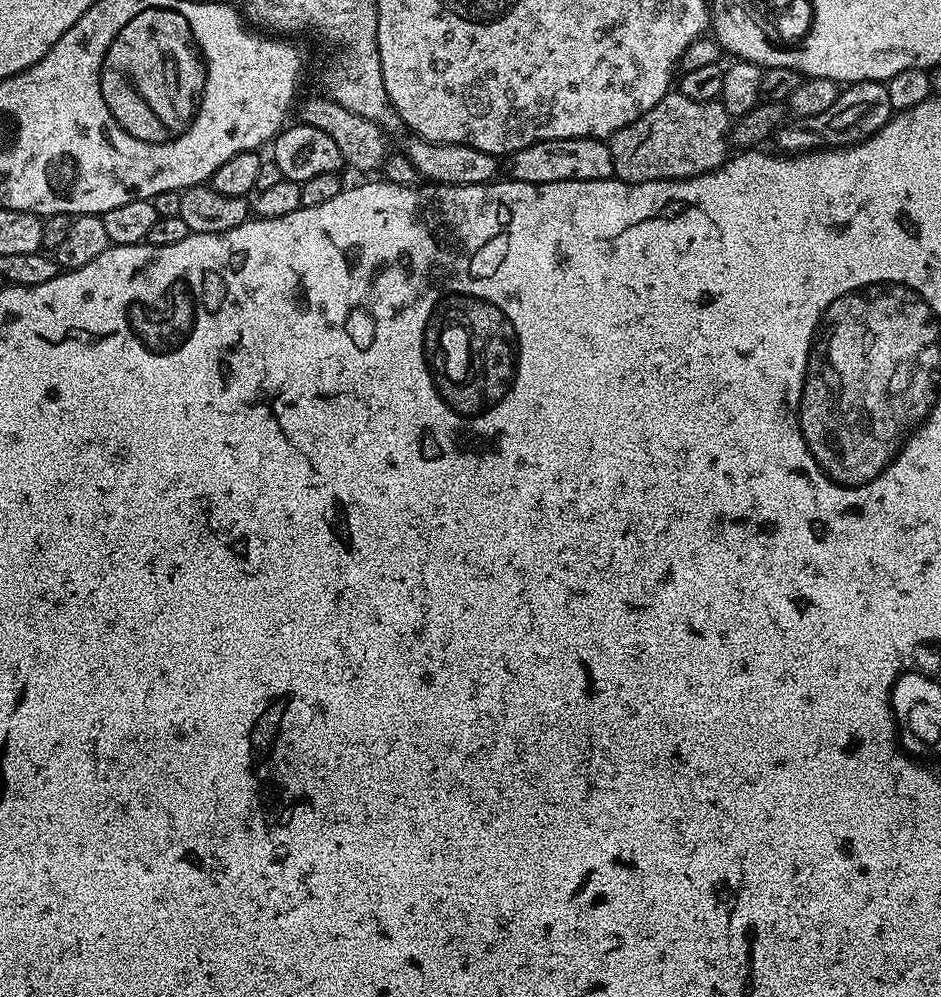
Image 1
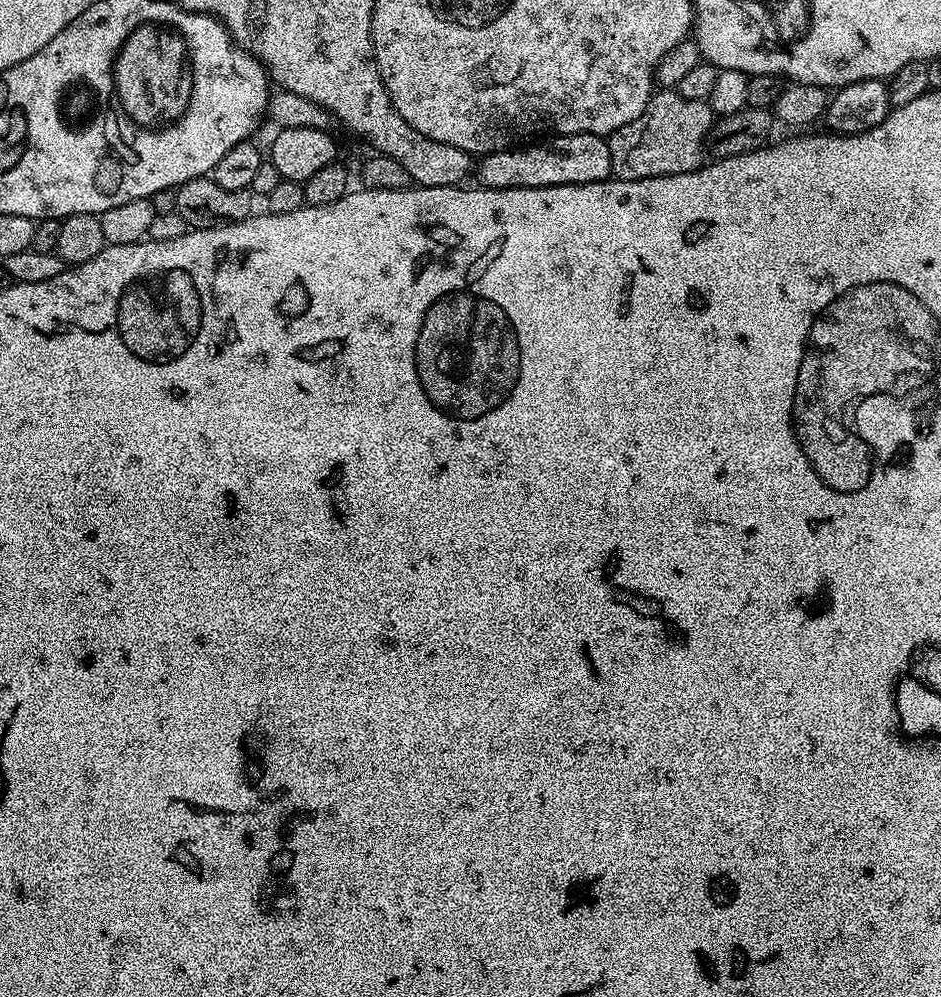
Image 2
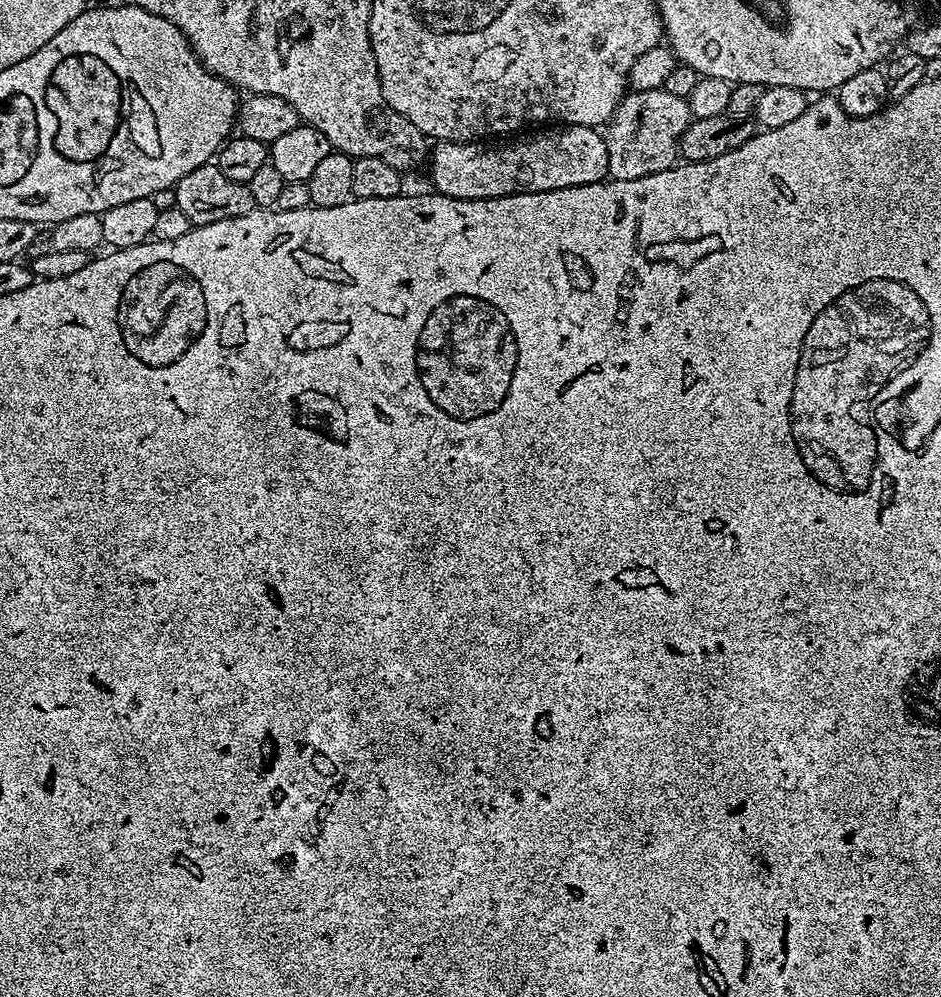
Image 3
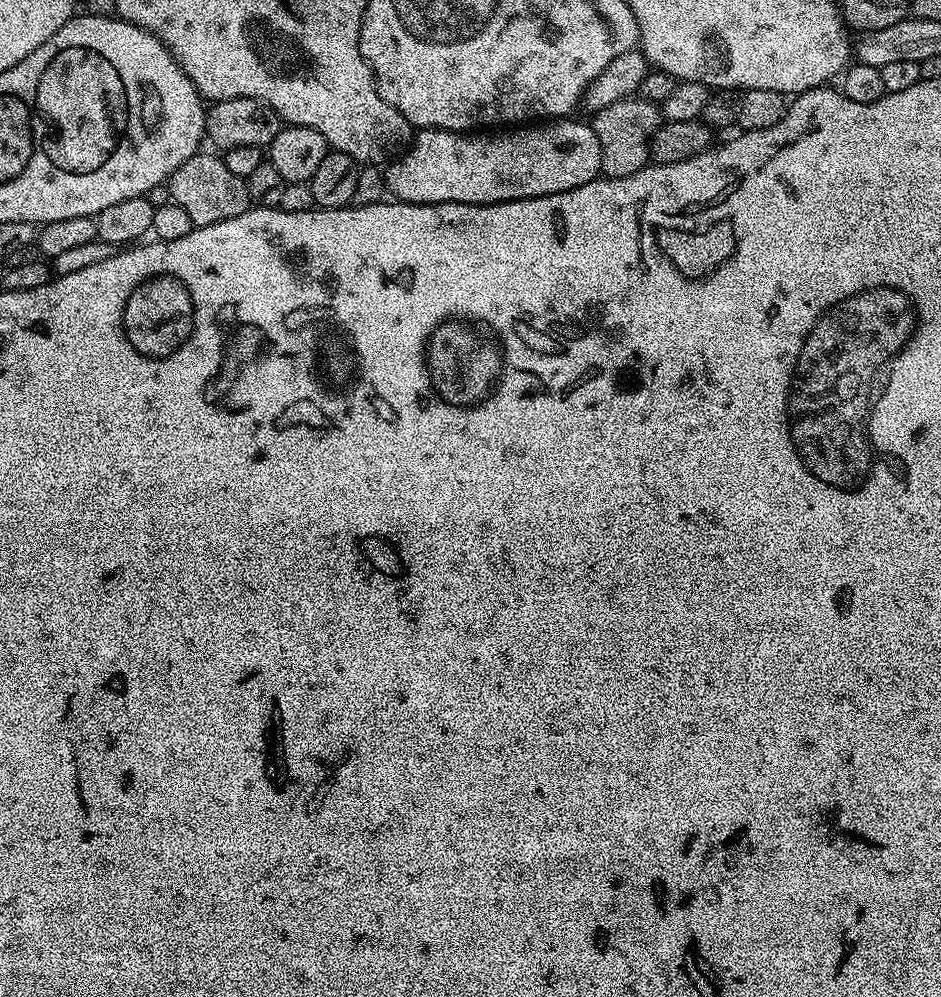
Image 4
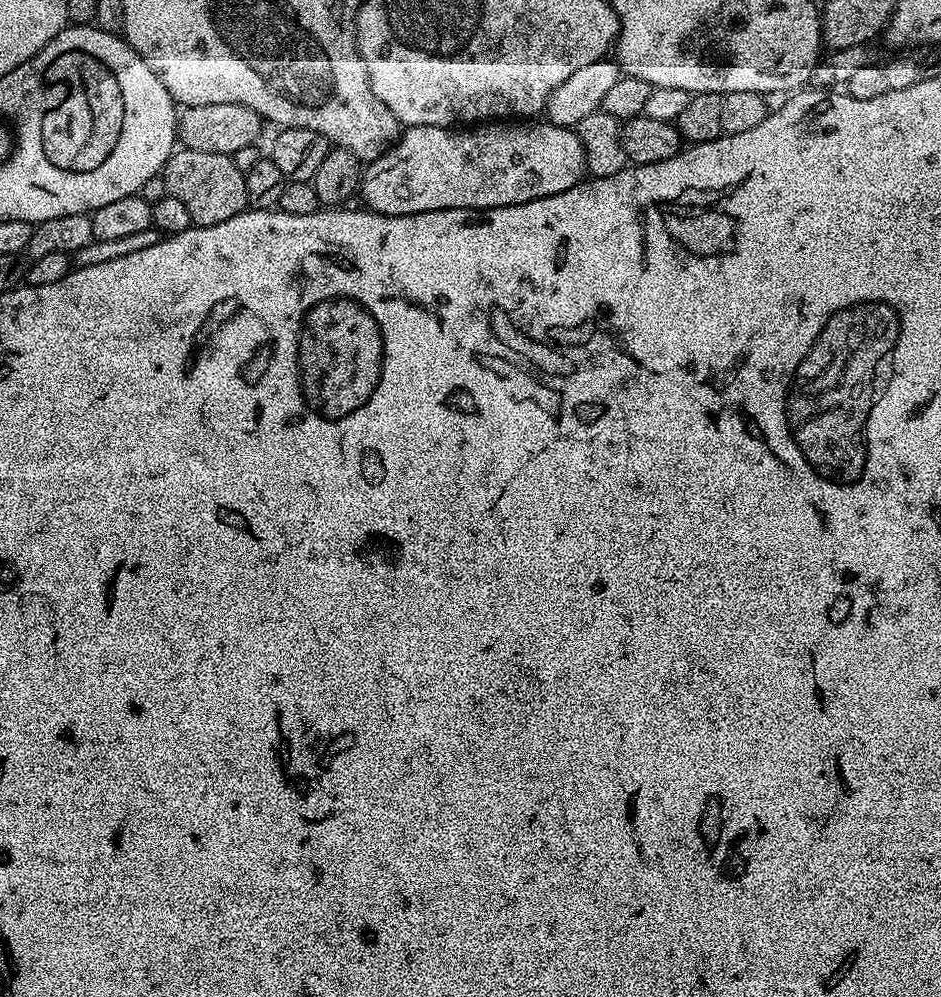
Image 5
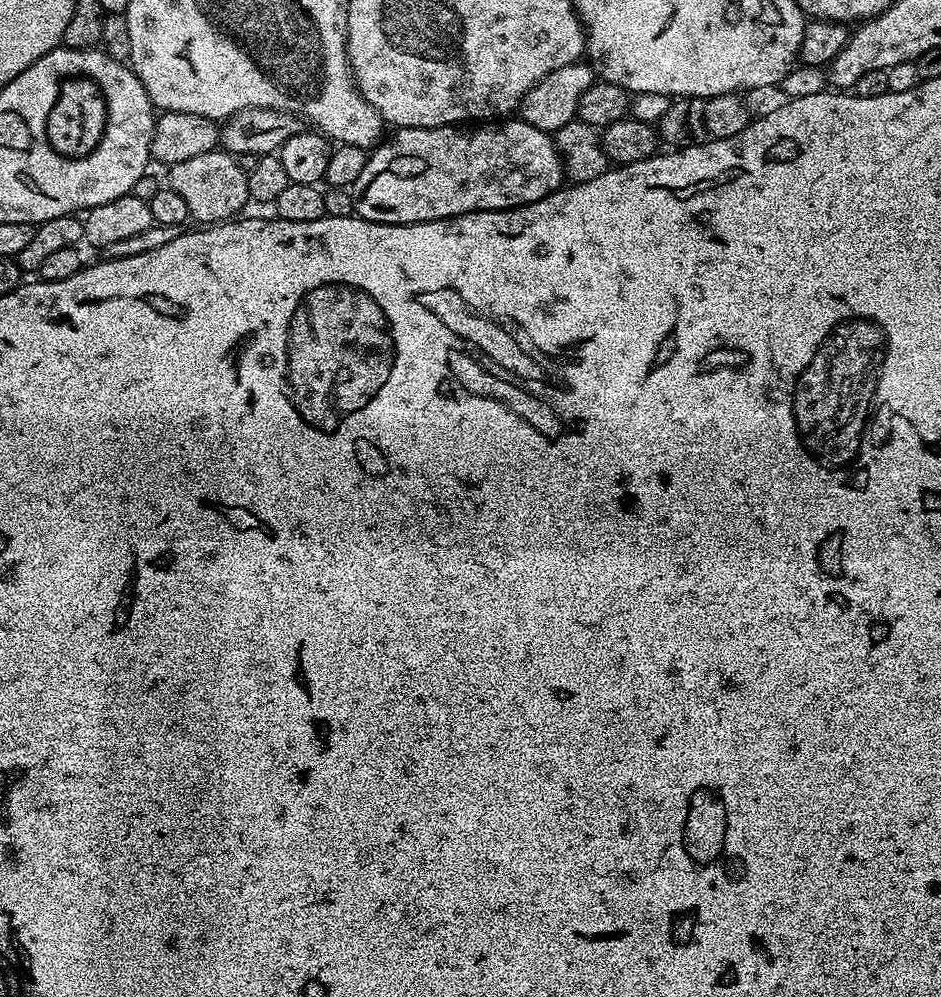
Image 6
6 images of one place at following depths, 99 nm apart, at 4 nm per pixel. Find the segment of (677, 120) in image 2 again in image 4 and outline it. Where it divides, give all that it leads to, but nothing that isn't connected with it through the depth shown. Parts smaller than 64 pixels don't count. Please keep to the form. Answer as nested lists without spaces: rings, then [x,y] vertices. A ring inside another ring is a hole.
[[[629,98],[598,110],[590,123],[594,134],[598,134],[598,146],[602,148],[601,173],[608,178],[622,178],[642,170],[649,163],[652,135],[662,123],[662,112],[649,100]]]

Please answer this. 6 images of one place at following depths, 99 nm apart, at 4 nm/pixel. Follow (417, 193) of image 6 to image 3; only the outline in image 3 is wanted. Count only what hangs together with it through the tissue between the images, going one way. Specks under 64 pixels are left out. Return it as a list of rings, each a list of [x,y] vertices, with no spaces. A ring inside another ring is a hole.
[[[570,124],[567,126],[552,126],[547,130],[536,130],[533,136],[524,136],[528,134],[520,134],[515,138],[504,138],[499,142],[469,142],[466,144],[455,144],[449,140],[437,143],[430,152],[430,165],[432,164],[432,184],[437,193],[442,196],[453,196],[454,198],[462,198],[463,200],[485,200],[486,198],[498,198],[499,196],[513,196],[514,194],[522,194],[523,192],[549,192],[550,190],[558,190],[559,188],[573,188],[574,186],[586,186],[587,184],[597,184],[600,180],[609,179],[608,175],[608,155],[606,154],[606,142],[603,135],[597,129],[587,128],[586,126],[578,126]]]

